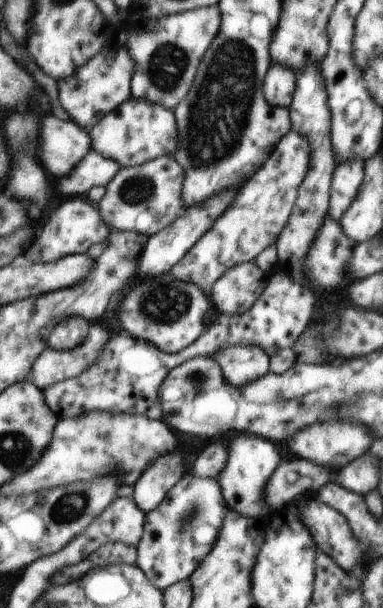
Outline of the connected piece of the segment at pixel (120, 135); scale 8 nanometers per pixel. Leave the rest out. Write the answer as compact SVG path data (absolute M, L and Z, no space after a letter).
M129 100L121 104L115 112L109 112L99 124L89 130L91 146L95 152L115 160L121 168L130 168L145 164L149 160L170 157L179 143L179 132L173 110L163 108L151 100Z

